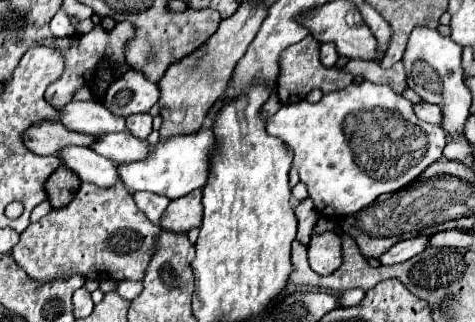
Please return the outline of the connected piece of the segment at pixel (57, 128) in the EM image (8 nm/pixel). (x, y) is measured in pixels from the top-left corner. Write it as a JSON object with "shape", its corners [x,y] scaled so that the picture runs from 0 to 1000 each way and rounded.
{"shape":[[[91,376],[57,401],[48,419],[57,457],[78,475],[78,481],[112,481],[128,488],[128,469],[141,450],[171,450],[171,457],[192,457],[200,444],[196,419],[175,419],[175,413],[154,413],[128,382],[107,382]]]}

